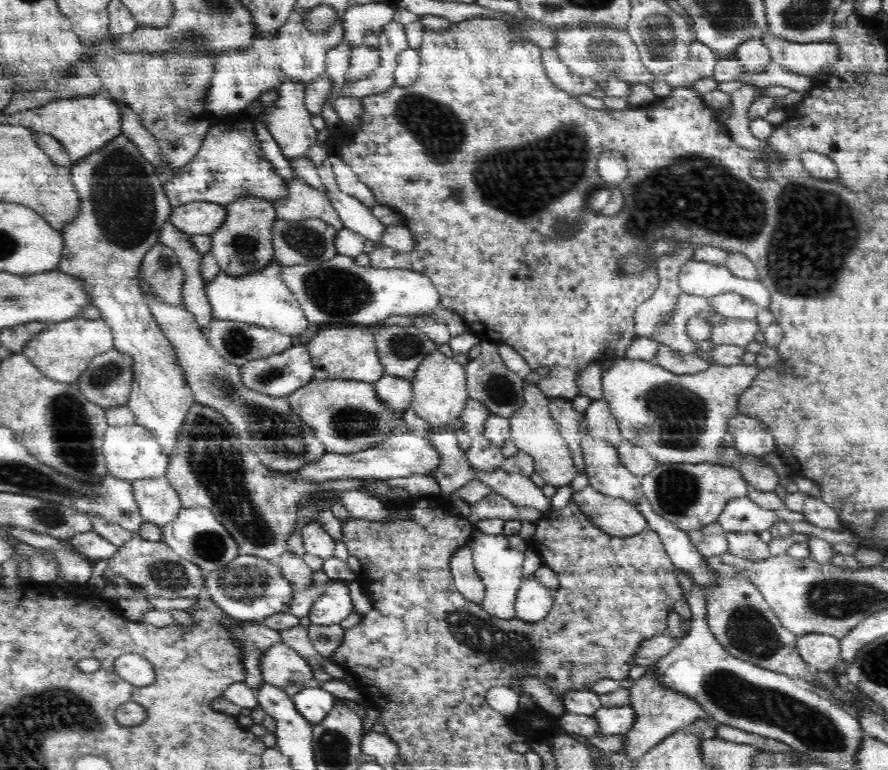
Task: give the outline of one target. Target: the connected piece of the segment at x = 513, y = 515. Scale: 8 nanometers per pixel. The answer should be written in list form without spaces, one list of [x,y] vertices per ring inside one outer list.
[[[494,492],[482,499],[478,507],[475,508],[467,516],[467,519],[473,524],[488,518],[499,518],[505,521],[519,519],[535,523],[541,513],[537,508],[518,508],[513,502]]]

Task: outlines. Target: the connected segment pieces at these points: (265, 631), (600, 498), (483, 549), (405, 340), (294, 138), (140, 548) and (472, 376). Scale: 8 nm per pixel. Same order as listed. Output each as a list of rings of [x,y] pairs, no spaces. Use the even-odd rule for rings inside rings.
[[[250,623],[248,626],[240,626],[234,630],[233,636],[240,638],[241,648],[244,648],[244,683],[250,689],[257,691],[264,684],[262,673],[259,669],[261,654],[269,649],[269,646],[282,643],[279,632],[268,628],[262,623]]]
[[[591,486],[574,490],[571,495],[571,500],[580,507],[589,521],[606,534],[629,537],[649,528],[646,517],[623,498],[606,496]]]
[[[476,531],[468,545],[472,551],[474,568],[485,586],[485,597],[480,604],[481,608],[498,618],[514,619],[516,593],[522,579],[524,552],[512,548],[507,536],[502,532],[482,534]]]
[[[414,324],[383,325],[375,333],[375,344],[386,375],[411,381],[422,360],[437,352],[435,344]]]
[[[290,80],[277,86],[279,97],[265,108],[263,114],[264,125],[278,143],[284,156],[290,160],[301,160],[310,147],[317,144],[316,128],[310,123],[311,114],[305,107],[306,84],[301,81]]]
[[[134,534],[126,544],[118,548],[118,552],[112,557],[113,561],[110,565],[113,574],[119,574],[125,578],[126,581],[134,583],[140,587],[146,595],[154,597],[162,597],[164,599],[186,598],[194,597],[204,593],[204,579],[203,570],[196,566],[193,562],[183,559],[178,556],[163,540],[150,541],[144,540],[138,534]]]
[[[482,341],[479,347],[481,354],[465,365],[469,398],[482,402],[491,414],[509,419],[524,404],[523,378],[504,364],[498,346]]]

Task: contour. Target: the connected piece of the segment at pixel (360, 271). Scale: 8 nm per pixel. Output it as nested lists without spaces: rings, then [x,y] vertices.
[[[338,254],[322,265],[283,266],[280,276],[312,324],[344,328],[352,324],[378,324],[394,315],[408,318],[432,315],[438,322],[446,323],[451,336],[466,333],[464,319],[441,304],[431,281],[409,269],[360,267],[352,256]]]

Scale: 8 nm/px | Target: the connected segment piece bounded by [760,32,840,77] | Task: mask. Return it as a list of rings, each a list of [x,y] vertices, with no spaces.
[[[770,32],[760,36],[768,46],[771,60],[780,64],[787,71],[802,76],[815,75],[822,67],[832,68],[840,60],[838,44],[833,40],[822,42],[794,42],[780,39]]]

